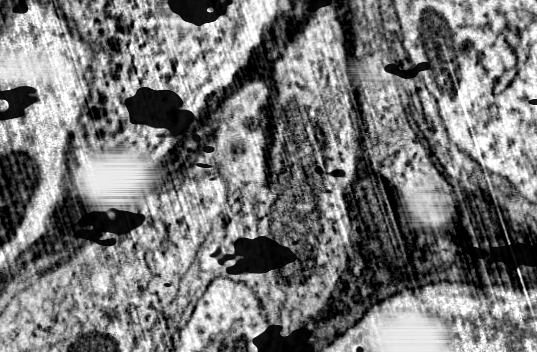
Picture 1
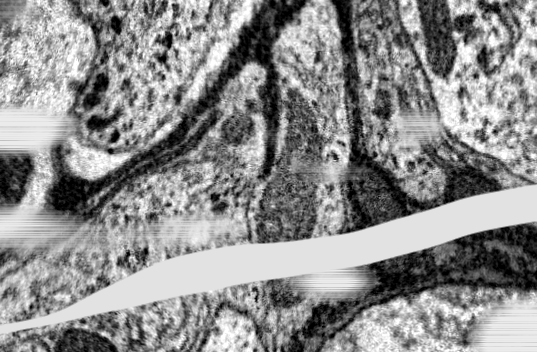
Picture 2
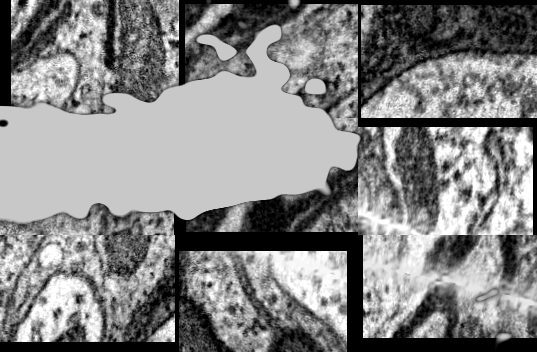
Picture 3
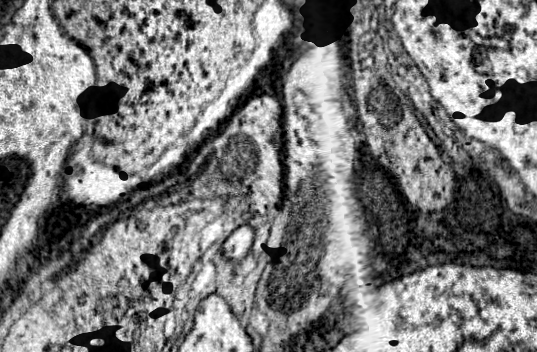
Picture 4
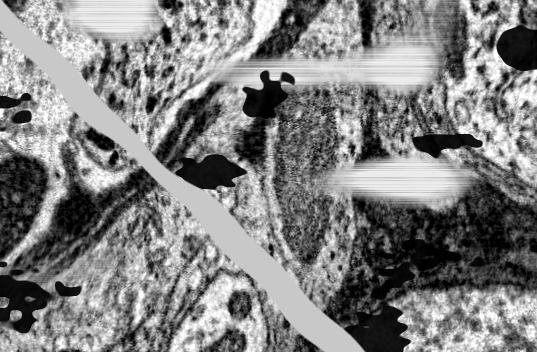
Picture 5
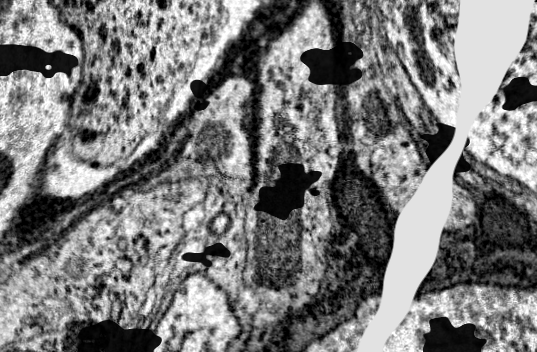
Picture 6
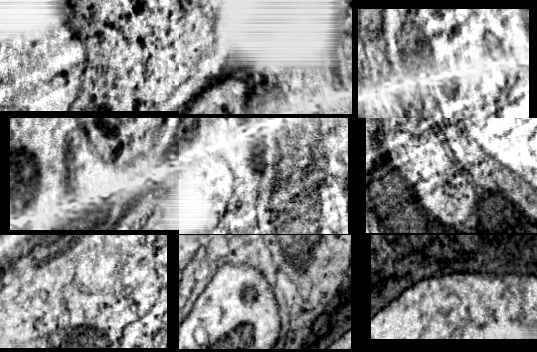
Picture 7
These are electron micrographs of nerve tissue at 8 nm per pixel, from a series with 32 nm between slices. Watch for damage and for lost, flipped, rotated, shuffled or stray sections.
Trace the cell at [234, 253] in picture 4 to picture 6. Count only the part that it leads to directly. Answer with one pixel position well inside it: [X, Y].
[220, 225]

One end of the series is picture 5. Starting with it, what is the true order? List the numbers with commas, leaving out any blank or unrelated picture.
5, 7, 3, 1, 2, 6, 4

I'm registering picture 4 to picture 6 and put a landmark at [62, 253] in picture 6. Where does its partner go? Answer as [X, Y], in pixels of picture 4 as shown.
[90, 269]

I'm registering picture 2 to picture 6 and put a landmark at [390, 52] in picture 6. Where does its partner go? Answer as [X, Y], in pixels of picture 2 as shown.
[405, 41]

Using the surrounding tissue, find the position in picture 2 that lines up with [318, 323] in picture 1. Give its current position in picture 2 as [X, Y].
[309, 333]

